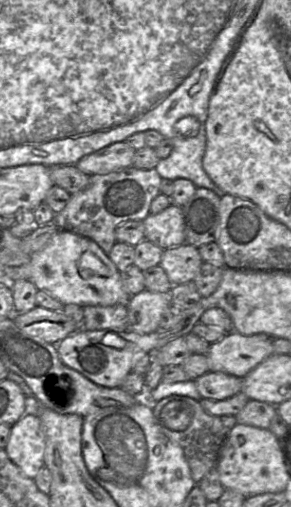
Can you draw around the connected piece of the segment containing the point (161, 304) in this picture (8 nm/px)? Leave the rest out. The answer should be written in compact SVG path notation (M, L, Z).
M148 290L133 295L127 302L127 329L137 334L152 333L171 306L169 295Z

